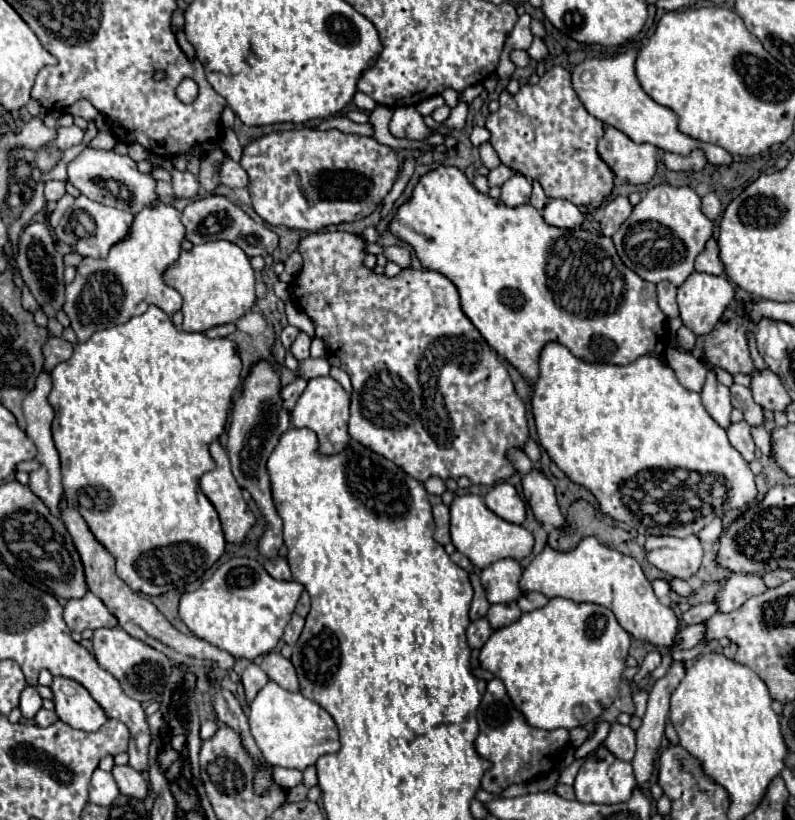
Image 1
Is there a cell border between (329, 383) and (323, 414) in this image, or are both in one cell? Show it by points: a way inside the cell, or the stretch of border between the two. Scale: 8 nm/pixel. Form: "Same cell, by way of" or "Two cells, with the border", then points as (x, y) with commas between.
Same cell, by way of (329, 409)

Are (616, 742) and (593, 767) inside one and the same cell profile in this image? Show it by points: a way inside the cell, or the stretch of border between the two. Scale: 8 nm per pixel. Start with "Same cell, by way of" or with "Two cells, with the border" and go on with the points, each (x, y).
Two cells, with the border (603, 745), (614, 756), (616, 756), (616, 758), (619, 758), (620, 760), (625, 760), (626, 762), (631, 762)

